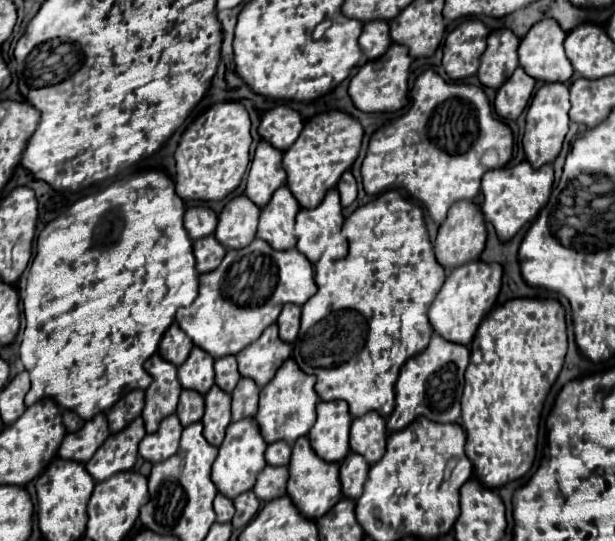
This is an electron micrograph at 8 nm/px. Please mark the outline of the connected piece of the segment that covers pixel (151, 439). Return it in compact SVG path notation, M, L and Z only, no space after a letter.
M170 415L160 423L156 433L146 435L140 441L140 455L150 463L166 461L178 451L180 435L182 435L182 425L176 415Z

